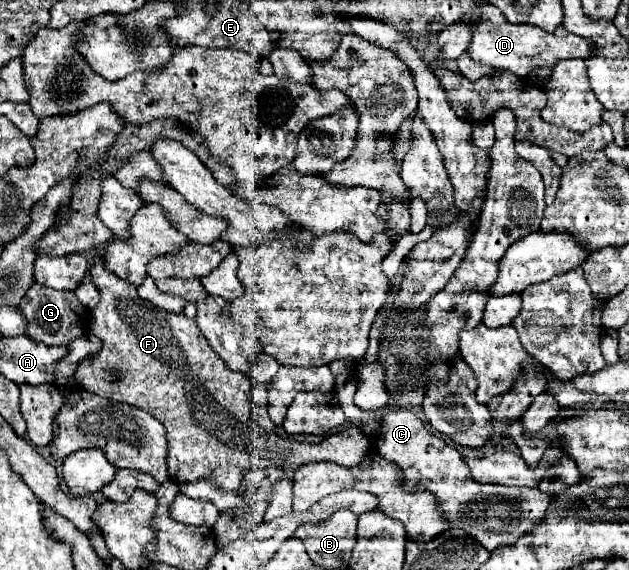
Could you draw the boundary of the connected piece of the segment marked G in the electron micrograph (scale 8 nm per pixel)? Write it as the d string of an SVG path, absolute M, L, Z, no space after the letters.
M35 282L23 296L19 310L27 318L27 334L37 338L37 342L45 342L47 346L67 346L71 336L83 336L87 332L89 310L75 298L75 292L57 292Z

